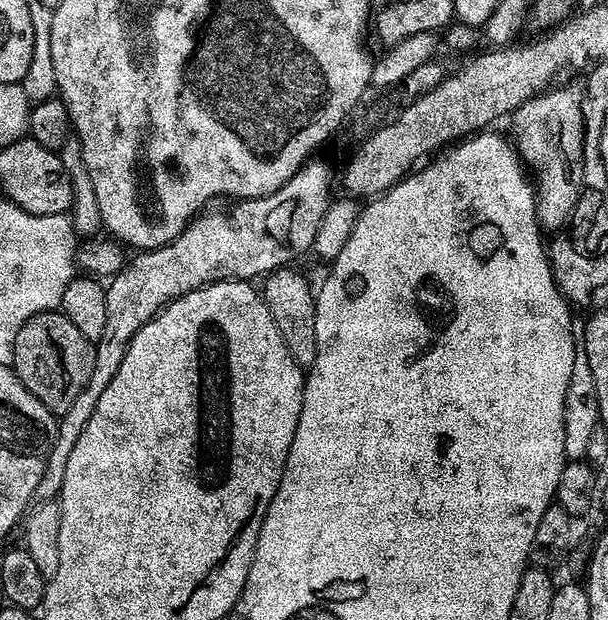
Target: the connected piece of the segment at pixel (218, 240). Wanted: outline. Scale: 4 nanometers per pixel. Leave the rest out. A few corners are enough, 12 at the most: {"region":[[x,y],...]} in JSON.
{"region":[[305,162],[265,198],[193,218],[106,286],[88,387],[59,419],[36,502],[155,314],[311,251],[332,174]]}

